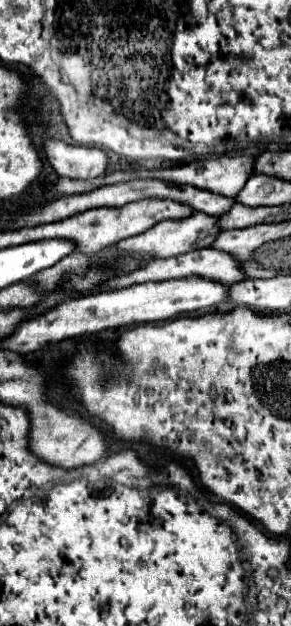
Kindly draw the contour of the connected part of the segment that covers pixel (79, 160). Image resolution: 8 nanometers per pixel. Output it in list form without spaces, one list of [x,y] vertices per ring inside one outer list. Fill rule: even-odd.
[[[44,140],[42,142],[48,162],[52,164],[58,176],[92,180],[106,172],[108,158],[100,148],[66,144],[62,140]]]

